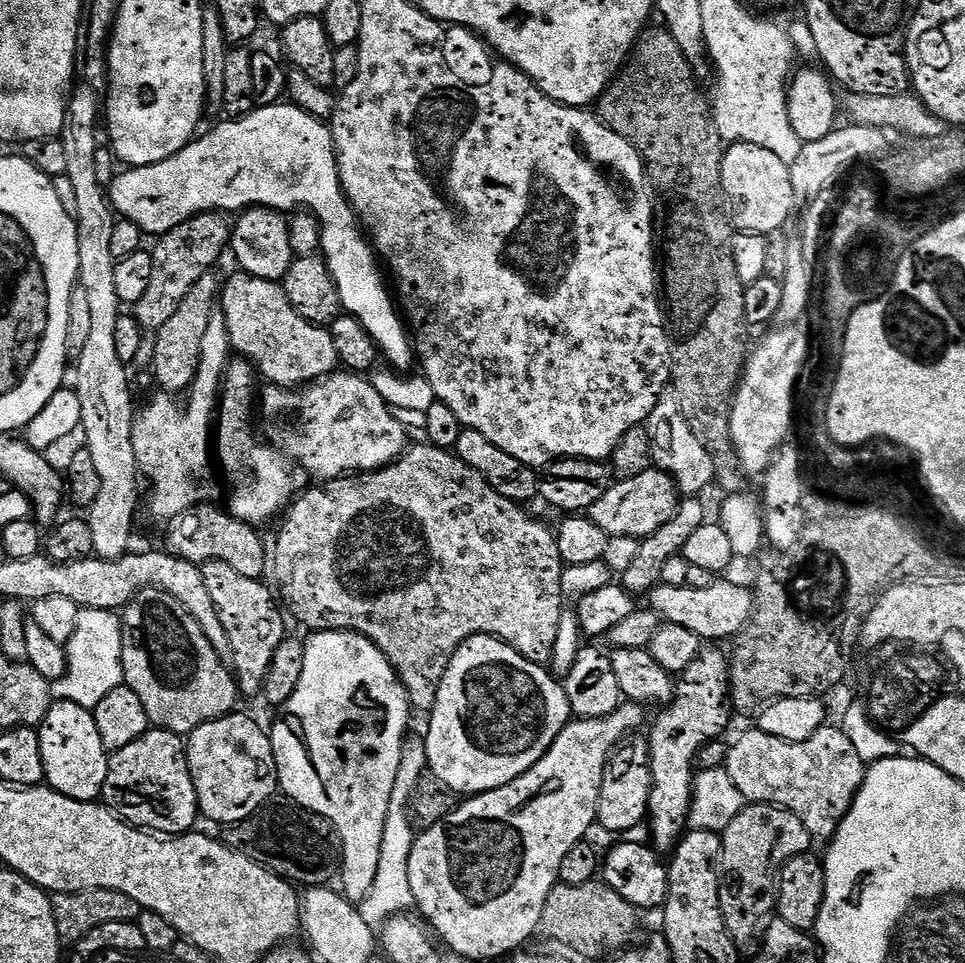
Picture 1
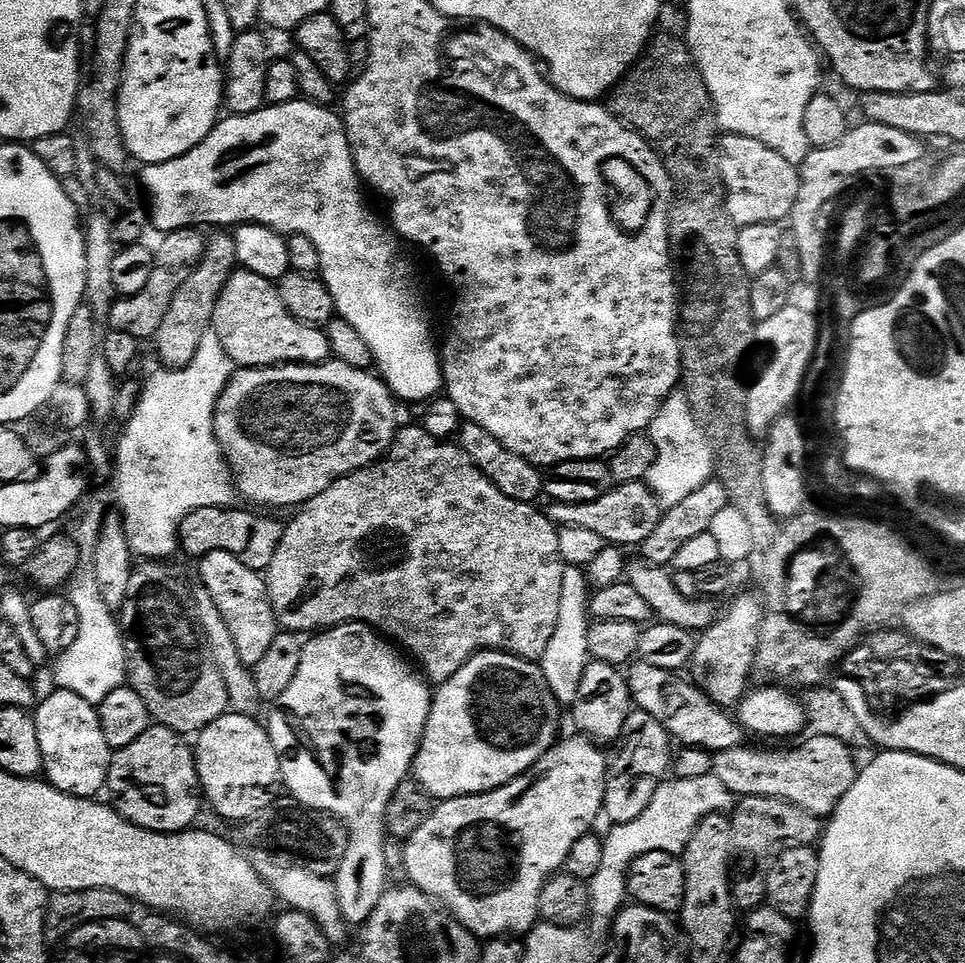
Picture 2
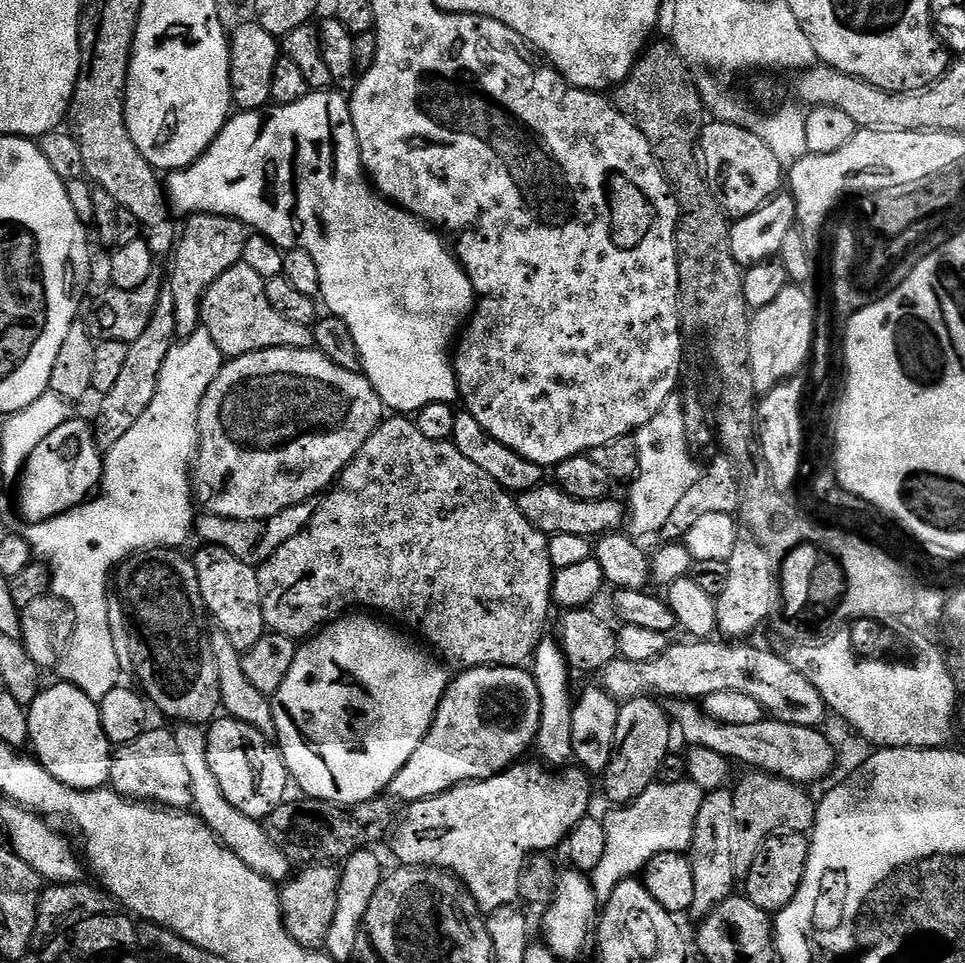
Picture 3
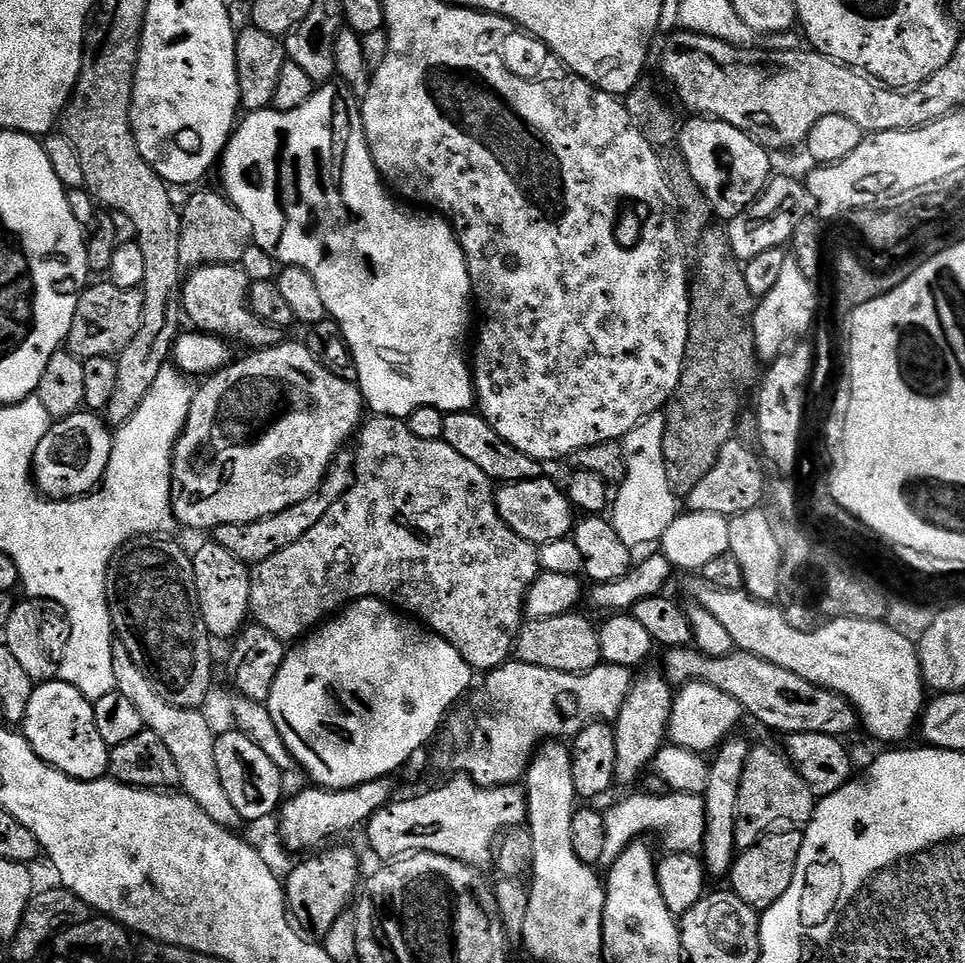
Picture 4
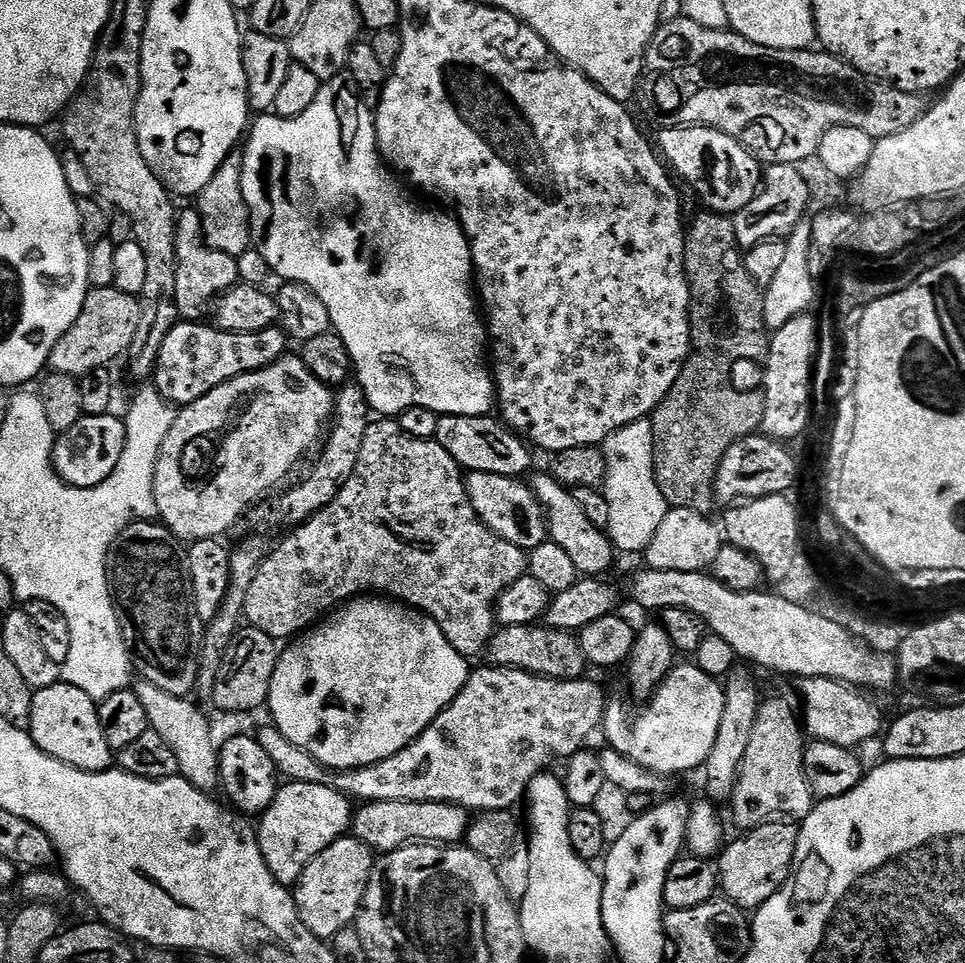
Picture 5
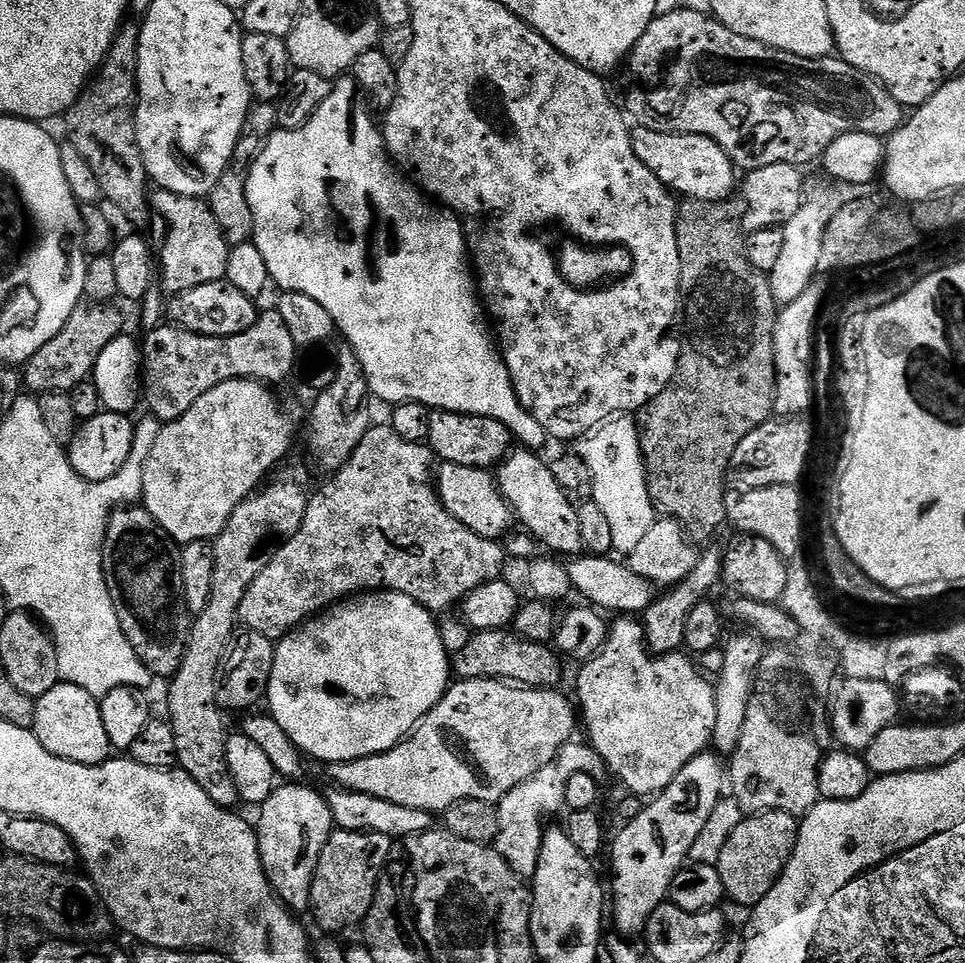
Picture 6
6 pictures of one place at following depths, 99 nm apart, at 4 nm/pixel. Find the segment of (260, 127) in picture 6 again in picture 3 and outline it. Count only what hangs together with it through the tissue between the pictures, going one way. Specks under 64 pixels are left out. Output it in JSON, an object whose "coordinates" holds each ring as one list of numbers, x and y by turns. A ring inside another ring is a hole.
{"coordinates":[[197,214,187,217,186,223,183,225,182,231,179,233,174,249,172,260,172,285,170,291,174,298,174,322,176,323,176,335,183,338,190,336,201,327,200,323,200,306,208,288,218,278,222,278,222,274,226,274,226,270,230,270,234,265,241,263,244,259,244,247,250,235,249,229,245,228,244,223,235,220,229,216,219,216,218,214]]}

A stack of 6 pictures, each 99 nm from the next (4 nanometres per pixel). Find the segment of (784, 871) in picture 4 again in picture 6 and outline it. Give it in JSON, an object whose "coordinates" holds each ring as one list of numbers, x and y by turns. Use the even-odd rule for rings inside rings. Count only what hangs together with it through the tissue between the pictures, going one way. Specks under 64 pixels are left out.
{"coordinates":[[757,812,743,817,741,824,727,838,716,862,718,874,722,874,724,894,729,901,751,910,766,898,766,894,770,894,796,849,800,825,797,817,785,812]]}

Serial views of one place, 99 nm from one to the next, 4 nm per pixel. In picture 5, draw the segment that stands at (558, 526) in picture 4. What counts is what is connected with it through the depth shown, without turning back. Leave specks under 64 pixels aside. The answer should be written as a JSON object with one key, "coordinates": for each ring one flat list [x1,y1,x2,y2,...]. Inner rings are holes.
{"coordinates":[[469,472,464,485,468,491,468,505,498,538,525,550,531,550,548,539,548,521,544,519,544,510,523,479,502,474]]}

